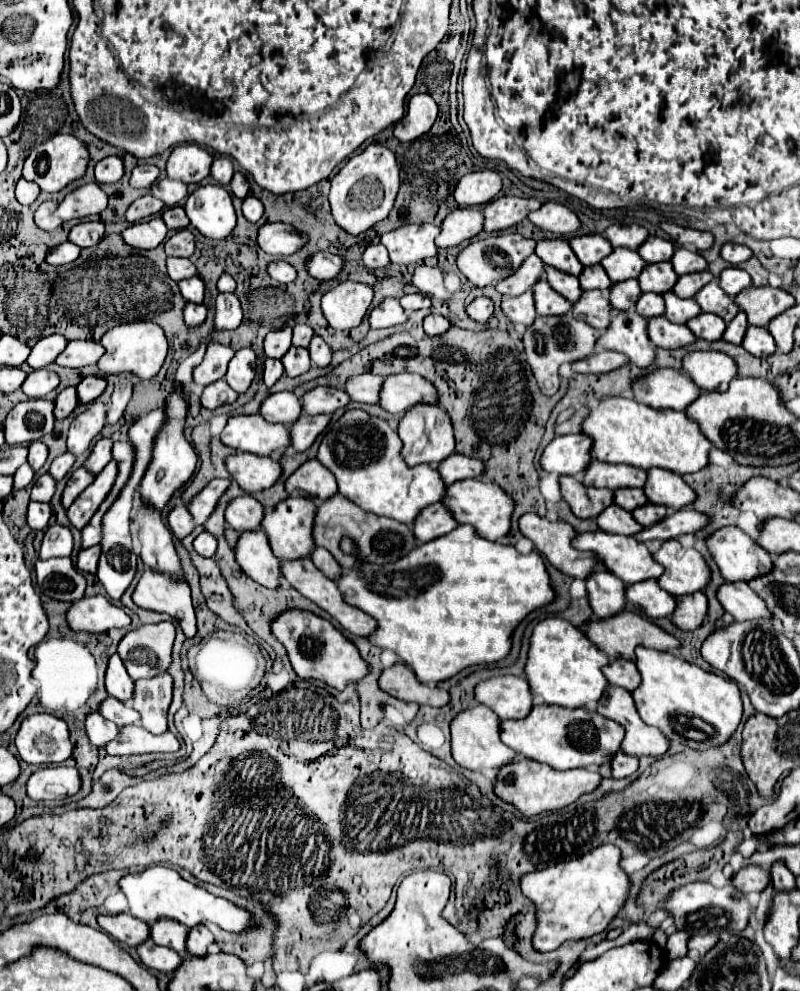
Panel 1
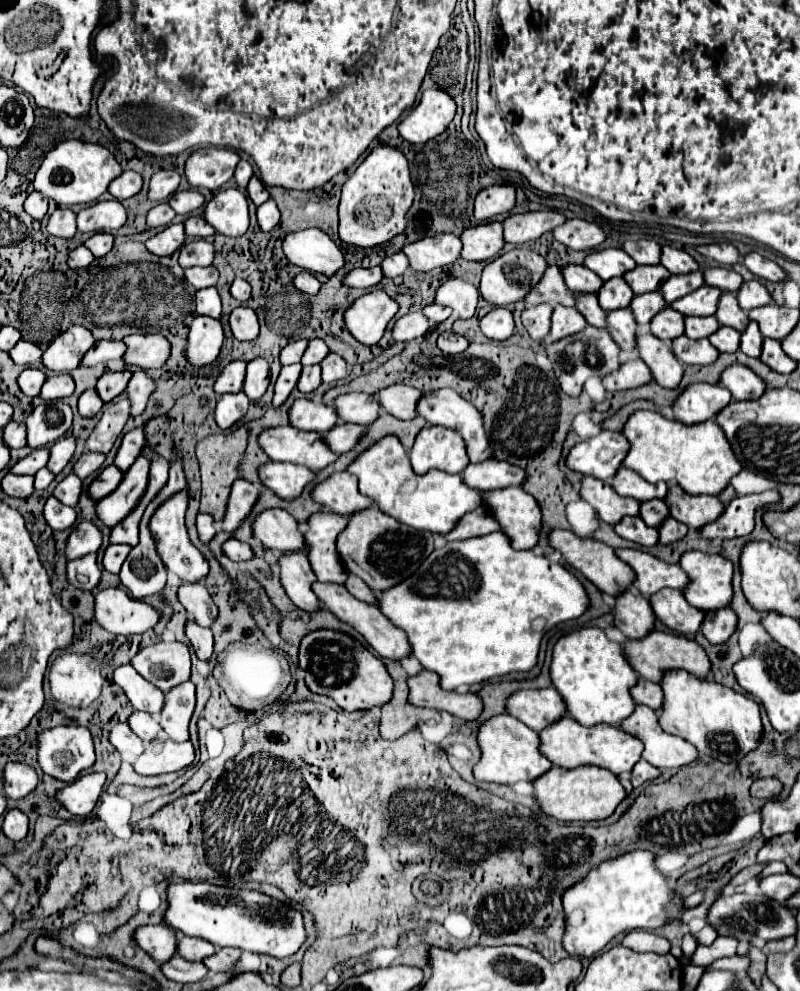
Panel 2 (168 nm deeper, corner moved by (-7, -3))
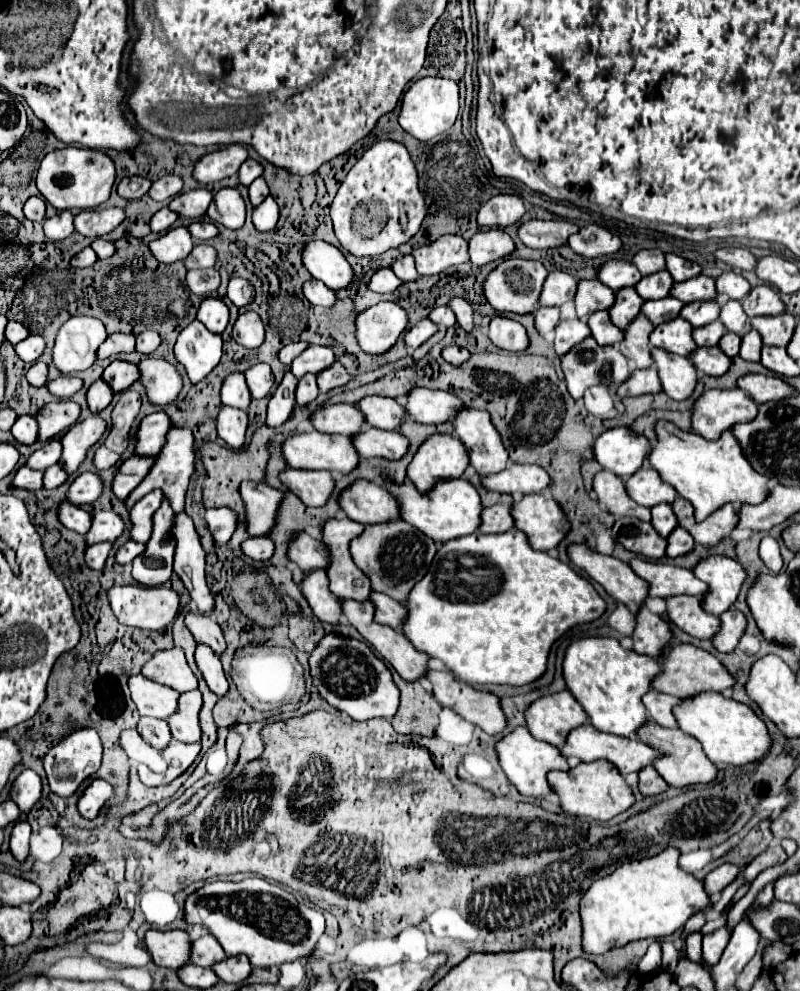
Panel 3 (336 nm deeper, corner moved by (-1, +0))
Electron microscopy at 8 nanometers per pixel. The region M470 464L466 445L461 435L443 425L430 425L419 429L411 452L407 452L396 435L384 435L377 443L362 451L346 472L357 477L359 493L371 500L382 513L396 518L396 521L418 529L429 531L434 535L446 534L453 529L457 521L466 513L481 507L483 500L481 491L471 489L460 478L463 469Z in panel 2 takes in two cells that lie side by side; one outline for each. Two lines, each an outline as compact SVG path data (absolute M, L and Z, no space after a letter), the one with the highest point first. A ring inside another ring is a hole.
M443 425L420 428L409 456L417 475L431 469L459 474L470 464L461 435Z
M384 435L377 443L362 451L346 472L357 477L359 493L371 500L382 513L396 521L434 535L446 534L466 513L481 507L481 491L464 484L460 474L431 469L417 475L411 467L409 452L396 435Z

